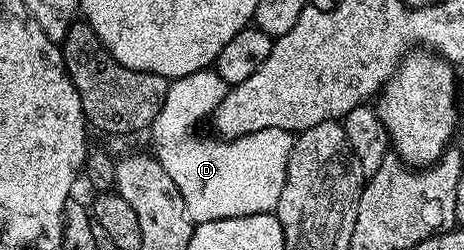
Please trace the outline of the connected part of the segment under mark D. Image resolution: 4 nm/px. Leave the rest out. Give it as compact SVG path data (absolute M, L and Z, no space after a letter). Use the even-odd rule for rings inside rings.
M209 70L197 71L196 73L188 73L188 77L180 77L171 82L170 88L168 89L168 97L164 97L164 105L160 109L160 113L156 117L152 128L152 134L154 134L153 154L160 161L160 165L164 165L164 173L168 173L168 177L172 177L172 181L176 181L176 189L180 189L180 197L184 201L186 216L190 218L191 223L195 225L207 223L208 221L220 221L221 219L244 217L245 215L265 215L273 212L280 201L280 189L284 189L286 170L288 169L288 157L292 153L295 136L284 129L264 129L263 131L257 131L256 133L245 135L239 139L221 139L218 137L213 137L214 139L197 139L197 137L194 136L194 126L196 126L201 119L206 118L207 120L212 113L212 99L210 103L210 75L211 72Z

